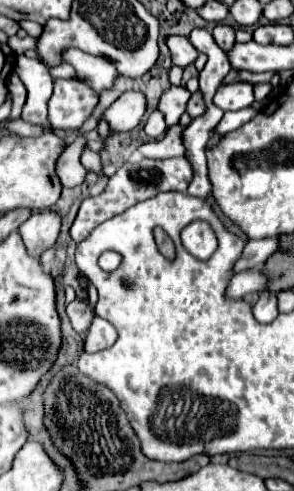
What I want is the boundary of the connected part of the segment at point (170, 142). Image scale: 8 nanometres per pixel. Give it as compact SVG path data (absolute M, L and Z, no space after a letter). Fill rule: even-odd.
M181 123L173 125L167 129L163 139L145 143L139 147L139 153L147 159L171 159L171 157L183 157L185 147L183 147L183 131L185 127Z

